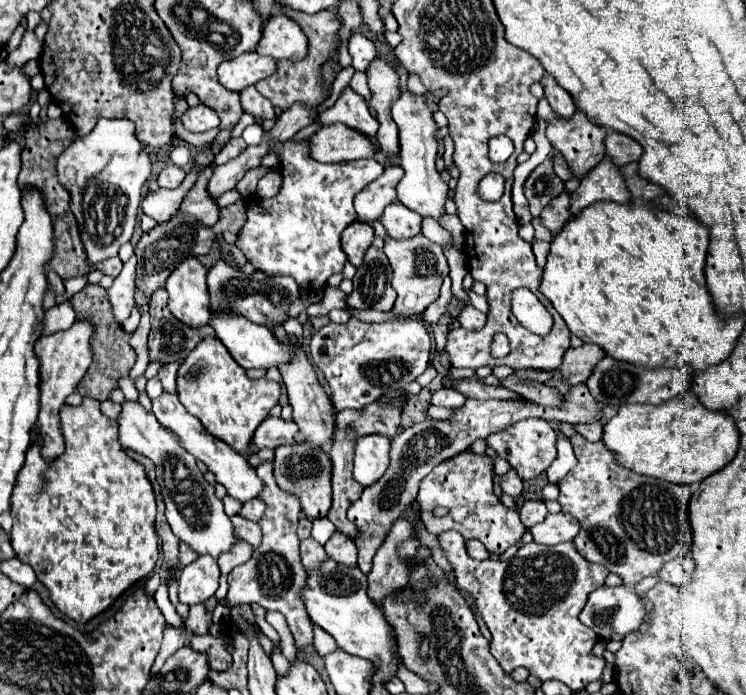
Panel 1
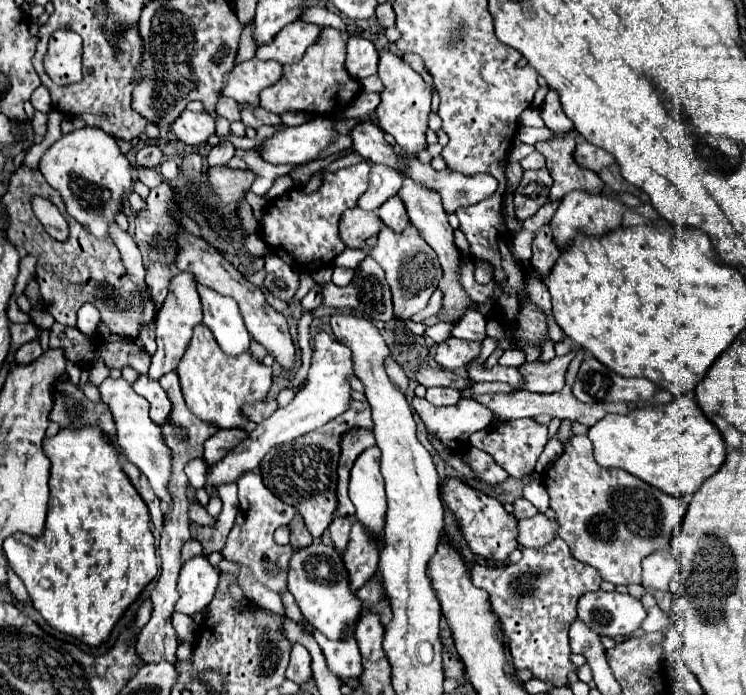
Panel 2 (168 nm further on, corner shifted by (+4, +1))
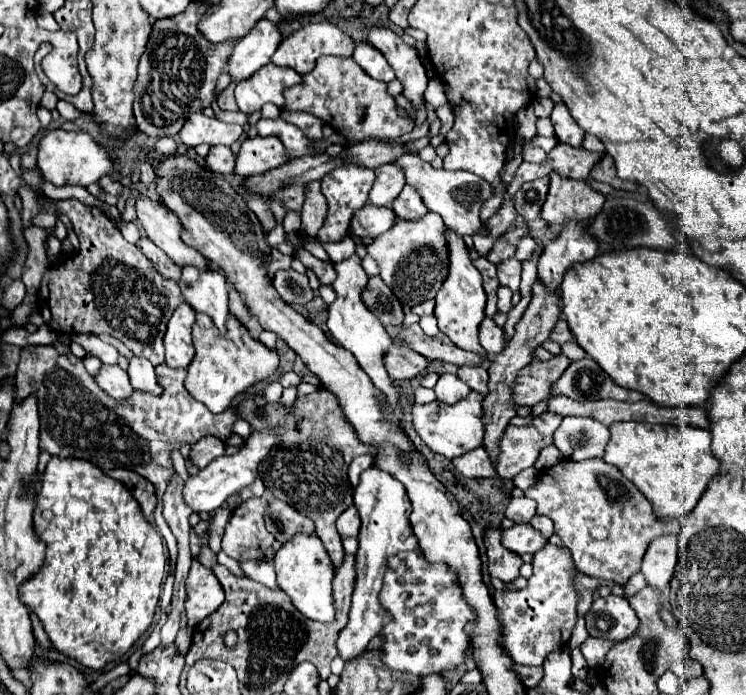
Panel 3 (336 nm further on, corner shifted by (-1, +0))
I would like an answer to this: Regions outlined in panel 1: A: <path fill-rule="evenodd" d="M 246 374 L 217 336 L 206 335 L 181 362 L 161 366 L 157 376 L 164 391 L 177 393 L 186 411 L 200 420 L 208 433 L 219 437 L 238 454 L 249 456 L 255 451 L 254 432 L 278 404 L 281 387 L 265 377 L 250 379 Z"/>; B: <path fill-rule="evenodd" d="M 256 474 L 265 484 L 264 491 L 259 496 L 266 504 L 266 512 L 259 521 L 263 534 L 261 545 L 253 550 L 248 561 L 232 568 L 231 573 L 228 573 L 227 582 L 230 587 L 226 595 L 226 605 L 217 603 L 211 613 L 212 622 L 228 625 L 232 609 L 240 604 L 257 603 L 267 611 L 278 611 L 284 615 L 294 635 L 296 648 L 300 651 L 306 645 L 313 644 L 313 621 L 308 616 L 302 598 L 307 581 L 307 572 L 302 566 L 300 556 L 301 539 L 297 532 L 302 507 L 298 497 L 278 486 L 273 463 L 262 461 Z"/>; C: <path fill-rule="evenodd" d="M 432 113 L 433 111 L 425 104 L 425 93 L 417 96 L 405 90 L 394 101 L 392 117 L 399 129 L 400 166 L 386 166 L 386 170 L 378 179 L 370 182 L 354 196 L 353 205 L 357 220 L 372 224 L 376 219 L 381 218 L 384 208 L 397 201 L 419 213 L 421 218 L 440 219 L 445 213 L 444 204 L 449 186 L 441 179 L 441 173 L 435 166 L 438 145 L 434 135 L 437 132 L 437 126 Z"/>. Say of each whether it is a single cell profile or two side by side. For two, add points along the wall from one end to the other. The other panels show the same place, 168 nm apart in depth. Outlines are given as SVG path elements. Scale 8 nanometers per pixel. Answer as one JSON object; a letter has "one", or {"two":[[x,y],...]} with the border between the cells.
{"A":{"two":[[181,362],[177,368],[175,378],[175,390],[177,392]]},"B":"one","C":{"two":[[401,166],[403,174],[396,185],[396,198],[398,200]]}}

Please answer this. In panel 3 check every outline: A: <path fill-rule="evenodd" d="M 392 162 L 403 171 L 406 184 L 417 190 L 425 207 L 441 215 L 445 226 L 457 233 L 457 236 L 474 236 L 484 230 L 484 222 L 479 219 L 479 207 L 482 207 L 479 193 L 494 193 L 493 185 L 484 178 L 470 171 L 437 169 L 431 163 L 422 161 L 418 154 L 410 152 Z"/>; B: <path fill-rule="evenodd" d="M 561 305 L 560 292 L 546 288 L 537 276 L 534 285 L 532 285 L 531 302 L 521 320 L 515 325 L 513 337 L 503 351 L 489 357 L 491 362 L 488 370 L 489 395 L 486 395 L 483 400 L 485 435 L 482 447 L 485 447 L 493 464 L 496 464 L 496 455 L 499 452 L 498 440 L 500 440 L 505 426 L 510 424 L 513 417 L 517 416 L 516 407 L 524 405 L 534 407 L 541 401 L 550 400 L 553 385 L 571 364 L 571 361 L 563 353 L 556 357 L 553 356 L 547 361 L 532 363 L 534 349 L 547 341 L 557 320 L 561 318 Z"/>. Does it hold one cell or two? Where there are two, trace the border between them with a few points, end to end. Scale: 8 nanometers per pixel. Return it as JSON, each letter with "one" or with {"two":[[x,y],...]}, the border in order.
{"A":"one","B":{"two":[[531,362],[518,373],[512,387],[512,401],[516,406]]}}

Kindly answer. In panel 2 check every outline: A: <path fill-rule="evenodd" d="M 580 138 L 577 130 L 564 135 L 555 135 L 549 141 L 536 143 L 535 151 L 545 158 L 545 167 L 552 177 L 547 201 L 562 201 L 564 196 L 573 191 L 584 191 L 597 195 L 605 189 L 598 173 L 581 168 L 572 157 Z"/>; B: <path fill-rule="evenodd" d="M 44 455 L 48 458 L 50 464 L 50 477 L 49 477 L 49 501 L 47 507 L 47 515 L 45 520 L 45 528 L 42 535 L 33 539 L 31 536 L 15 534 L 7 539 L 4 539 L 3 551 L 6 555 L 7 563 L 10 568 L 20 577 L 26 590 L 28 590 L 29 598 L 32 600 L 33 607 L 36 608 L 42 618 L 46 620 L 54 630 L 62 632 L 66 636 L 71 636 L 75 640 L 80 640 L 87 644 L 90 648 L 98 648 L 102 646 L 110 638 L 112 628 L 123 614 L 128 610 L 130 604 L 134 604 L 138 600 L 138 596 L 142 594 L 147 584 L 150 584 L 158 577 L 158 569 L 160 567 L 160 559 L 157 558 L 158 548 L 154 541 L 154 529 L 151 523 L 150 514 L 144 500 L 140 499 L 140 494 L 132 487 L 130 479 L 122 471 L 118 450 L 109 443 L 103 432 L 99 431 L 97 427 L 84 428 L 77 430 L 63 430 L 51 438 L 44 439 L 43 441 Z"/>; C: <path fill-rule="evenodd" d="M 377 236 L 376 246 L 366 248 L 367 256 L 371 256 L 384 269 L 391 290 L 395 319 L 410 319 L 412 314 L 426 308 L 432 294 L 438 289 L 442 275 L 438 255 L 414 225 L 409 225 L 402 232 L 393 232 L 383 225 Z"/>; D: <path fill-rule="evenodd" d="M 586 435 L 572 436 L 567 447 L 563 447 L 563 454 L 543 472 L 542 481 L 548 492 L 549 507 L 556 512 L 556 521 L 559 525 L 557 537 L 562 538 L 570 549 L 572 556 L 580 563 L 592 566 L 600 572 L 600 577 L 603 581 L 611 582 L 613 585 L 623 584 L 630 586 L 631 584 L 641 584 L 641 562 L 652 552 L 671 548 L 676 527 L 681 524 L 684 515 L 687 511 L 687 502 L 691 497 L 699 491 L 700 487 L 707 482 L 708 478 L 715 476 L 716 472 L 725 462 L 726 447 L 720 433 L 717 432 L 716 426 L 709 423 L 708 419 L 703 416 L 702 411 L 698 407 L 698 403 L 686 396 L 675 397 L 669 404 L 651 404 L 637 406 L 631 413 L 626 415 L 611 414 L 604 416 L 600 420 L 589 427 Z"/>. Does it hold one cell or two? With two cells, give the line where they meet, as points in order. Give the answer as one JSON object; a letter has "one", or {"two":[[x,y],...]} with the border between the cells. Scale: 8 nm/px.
{"A":"one","B":"one","C":"one","D":{"two":[[586,434],[597,463],[623,469],[666,494],[686,500]]}}

